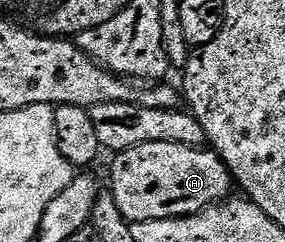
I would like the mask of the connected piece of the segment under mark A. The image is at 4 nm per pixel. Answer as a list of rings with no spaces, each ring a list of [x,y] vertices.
[[[152,141],[117,152],[113,159],[108,190],[114,196],[116,209],[131,224],[195,215],[232,195],[232,180],[225,161],[205,146]]]

